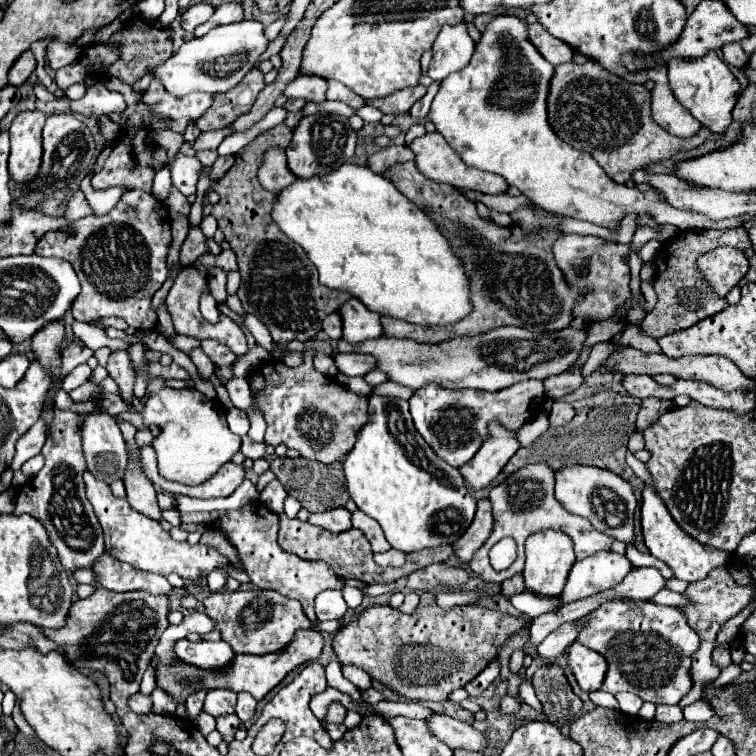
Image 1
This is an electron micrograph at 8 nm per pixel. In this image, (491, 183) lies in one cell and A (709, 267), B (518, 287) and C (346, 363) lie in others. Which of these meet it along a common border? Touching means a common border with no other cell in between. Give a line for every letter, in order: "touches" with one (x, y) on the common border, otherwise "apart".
A: apart
B: touches (433, 179)
C: apart

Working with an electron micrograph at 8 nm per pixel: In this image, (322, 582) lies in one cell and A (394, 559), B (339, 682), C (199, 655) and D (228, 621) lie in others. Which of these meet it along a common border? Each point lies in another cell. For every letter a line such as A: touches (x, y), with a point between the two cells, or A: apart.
A: apart
B: apart
C: apart
D: touches (289, 597)

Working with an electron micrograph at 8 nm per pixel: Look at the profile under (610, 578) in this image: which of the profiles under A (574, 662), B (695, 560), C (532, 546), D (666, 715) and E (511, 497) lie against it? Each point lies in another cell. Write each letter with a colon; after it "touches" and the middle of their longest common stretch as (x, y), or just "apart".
A: apart
B: apart
C: touches (565, 579)
D: apart
E: touches (593, 553)

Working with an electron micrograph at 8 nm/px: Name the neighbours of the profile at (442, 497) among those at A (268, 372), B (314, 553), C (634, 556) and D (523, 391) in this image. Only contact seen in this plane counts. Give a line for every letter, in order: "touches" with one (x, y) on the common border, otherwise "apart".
A: touches (358, 429)
B: touches (432, 547)
C: apart
D: touches (441, 458)

